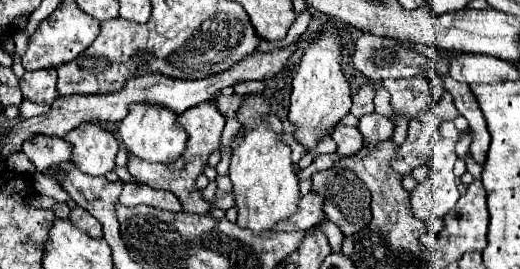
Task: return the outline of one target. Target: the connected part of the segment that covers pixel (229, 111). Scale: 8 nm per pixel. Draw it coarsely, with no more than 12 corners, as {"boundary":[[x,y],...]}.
{"boundary":[[216,95],[210,99],[226,119],[236,117],[240,95]]}

